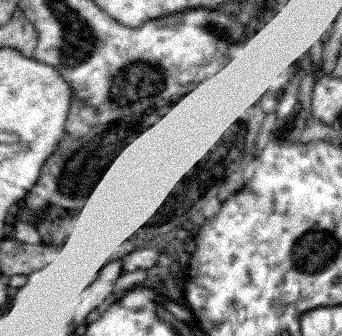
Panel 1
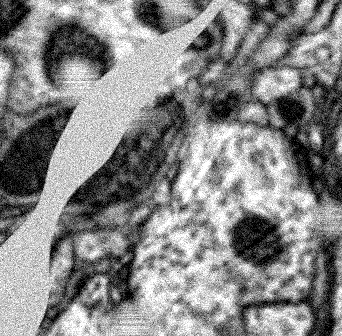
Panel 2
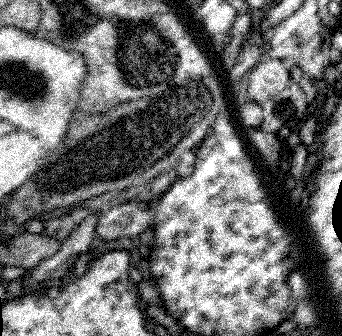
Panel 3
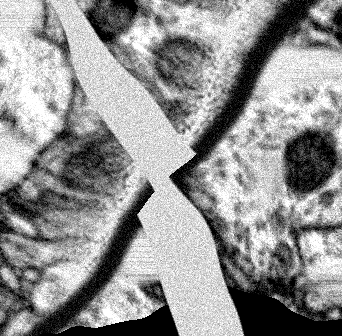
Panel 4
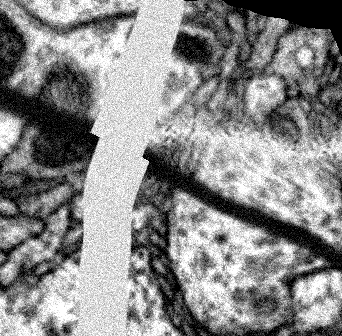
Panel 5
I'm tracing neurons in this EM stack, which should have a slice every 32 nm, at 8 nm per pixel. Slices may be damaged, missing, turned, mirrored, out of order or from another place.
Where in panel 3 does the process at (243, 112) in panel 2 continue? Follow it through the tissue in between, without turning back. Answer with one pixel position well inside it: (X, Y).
(250, 113)

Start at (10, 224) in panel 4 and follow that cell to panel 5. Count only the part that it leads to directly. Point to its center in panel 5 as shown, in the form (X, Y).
(3, 206)

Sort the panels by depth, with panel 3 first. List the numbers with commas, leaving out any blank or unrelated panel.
3, 2, 5, 1, 4

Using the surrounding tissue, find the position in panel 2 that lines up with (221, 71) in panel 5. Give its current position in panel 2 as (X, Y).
(221, 59)

